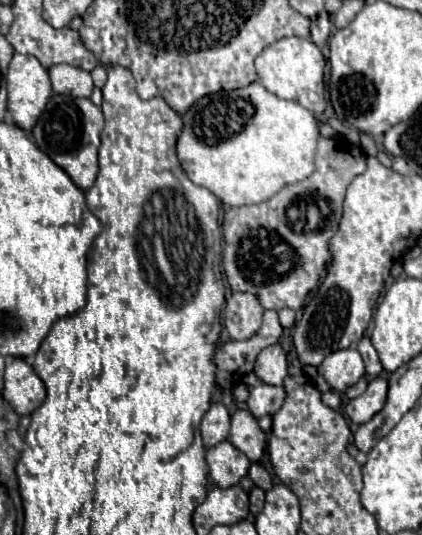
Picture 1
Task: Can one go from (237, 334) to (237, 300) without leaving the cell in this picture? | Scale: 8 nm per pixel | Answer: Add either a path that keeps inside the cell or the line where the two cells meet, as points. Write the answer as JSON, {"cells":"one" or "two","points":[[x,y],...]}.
{"cells":"one","points":[[242,335],[244,308]]}

